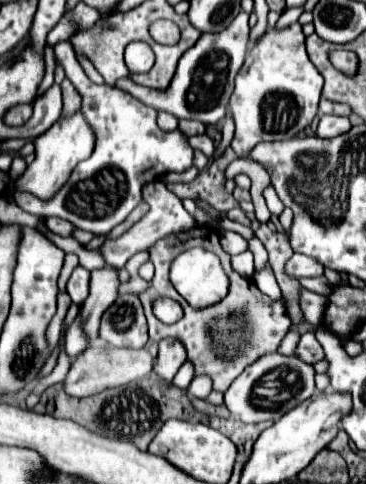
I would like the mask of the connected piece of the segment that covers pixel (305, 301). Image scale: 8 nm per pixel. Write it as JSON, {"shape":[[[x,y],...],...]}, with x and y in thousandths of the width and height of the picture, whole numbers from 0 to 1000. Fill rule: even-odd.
{"shape":[[[820,595],[820,640],[842,665],[858,674],[880,669],[880,640],[891,632],[891,620],[874,607],[858,607],[847,599]]]}

